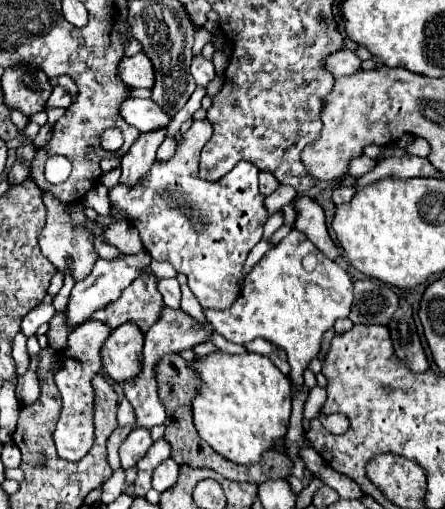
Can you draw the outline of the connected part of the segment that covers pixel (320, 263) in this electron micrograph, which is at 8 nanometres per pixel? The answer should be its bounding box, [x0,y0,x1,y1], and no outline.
[203,228,353,386]

